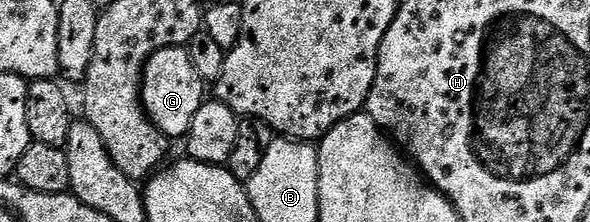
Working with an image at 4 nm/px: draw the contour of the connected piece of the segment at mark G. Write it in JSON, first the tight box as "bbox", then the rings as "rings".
{"bbox":[140,47,205,138],"rings":[[[187,47],[163,48],[146,62],[144,81],[140,84],[140,101],[158,131],[169,138],[184,138],[190,130],[190,122],[194,122],[194,114],[198,114],[198,110],[204,105],[204,88],[205,81],[200,79],[198,70],[194,70],[194,62],[190,62]]]}

